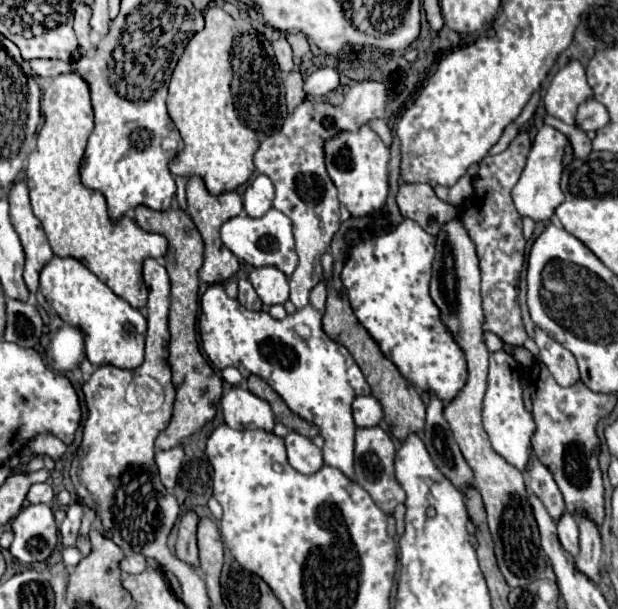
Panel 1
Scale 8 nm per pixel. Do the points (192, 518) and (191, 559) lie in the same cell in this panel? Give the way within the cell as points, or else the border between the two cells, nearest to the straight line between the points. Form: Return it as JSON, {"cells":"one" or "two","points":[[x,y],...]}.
{"cells":"one","points":[[192,539]]}

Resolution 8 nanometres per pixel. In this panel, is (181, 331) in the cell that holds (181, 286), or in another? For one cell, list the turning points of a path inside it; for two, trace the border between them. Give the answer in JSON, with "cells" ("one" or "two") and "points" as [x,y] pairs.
{"cells":"one","points":[[192,311]]}

